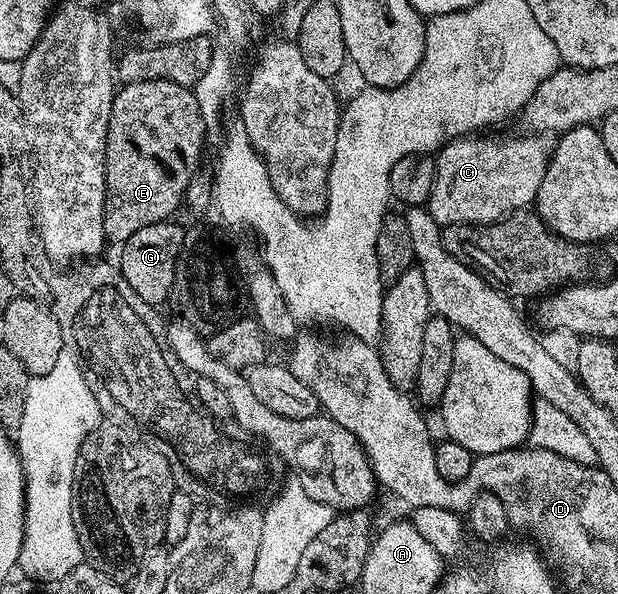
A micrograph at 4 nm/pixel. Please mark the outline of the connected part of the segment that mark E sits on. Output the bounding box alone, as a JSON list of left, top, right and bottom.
[104,81,208,243]

